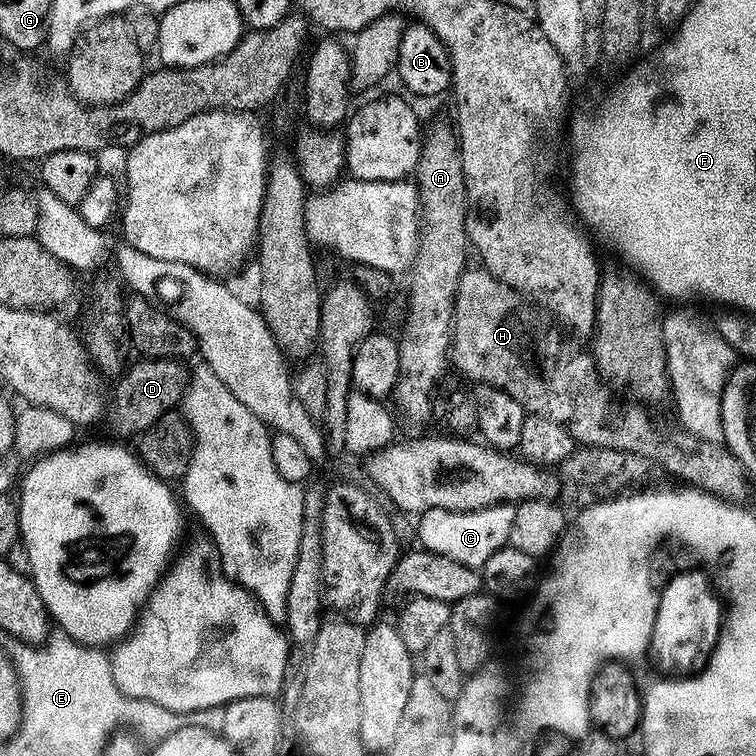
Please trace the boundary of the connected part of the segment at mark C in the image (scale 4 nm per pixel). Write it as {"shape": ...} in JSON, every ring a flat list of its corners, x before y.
{"shape":[[495,504,473,512,426,510,419,513,418,520,420,525,416,528,416,536,420,539,419,547,423,551,454,558,454,562,480,570,490,554,508,544,510,526,514,522,514,507,511,504]]}

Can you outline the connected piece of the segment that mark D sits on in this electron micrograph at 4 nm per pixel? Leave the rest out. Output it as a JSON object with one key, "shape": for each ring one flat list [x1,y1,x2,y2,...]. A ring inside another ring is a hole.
{"shape":[[137,360,132,369,127,369,128,374,117,386,116,402,110,406,113,430,120,436,133,438,139,437,150,426,154,426,154,422,162,418,162,414,173,411,183,401,190,379,189,369,184,369,185,365,180,360]]}

